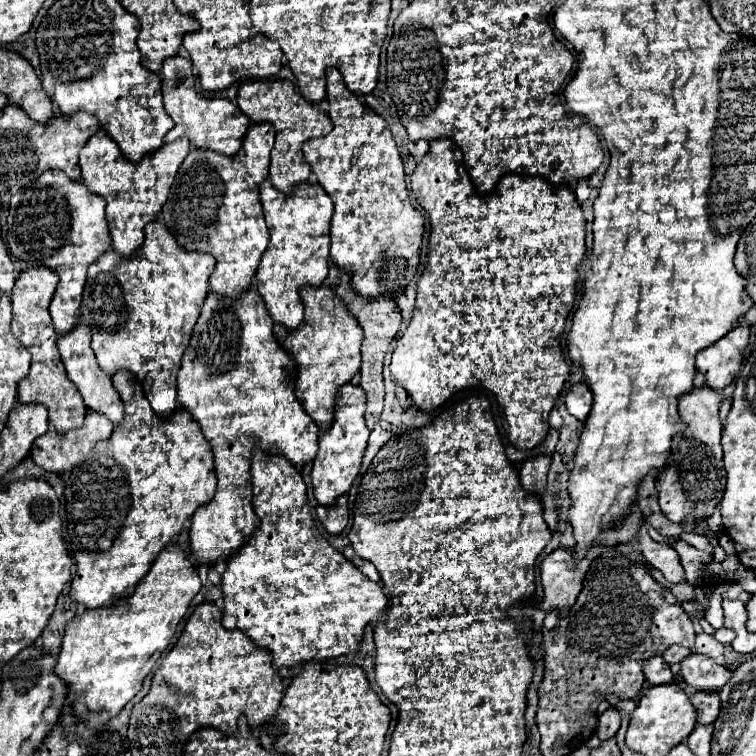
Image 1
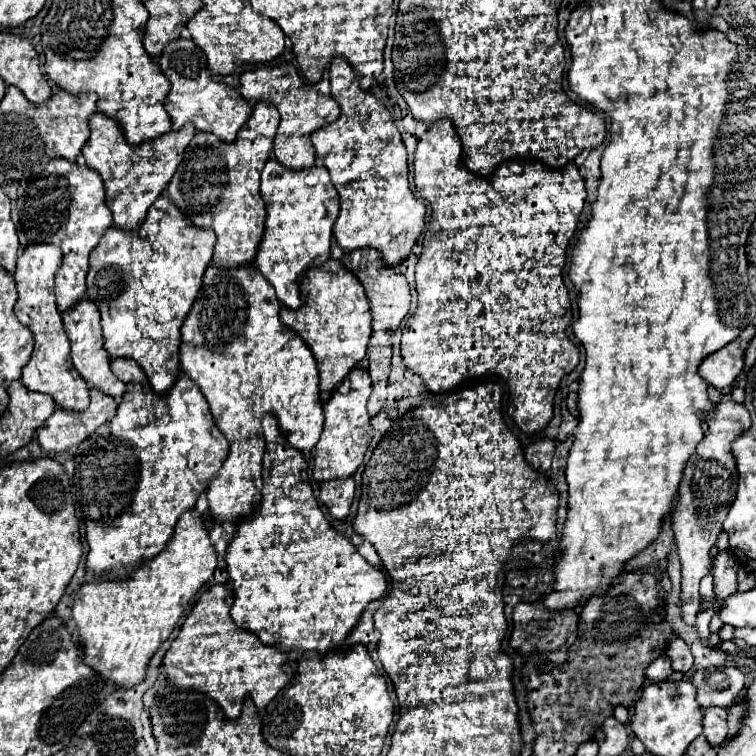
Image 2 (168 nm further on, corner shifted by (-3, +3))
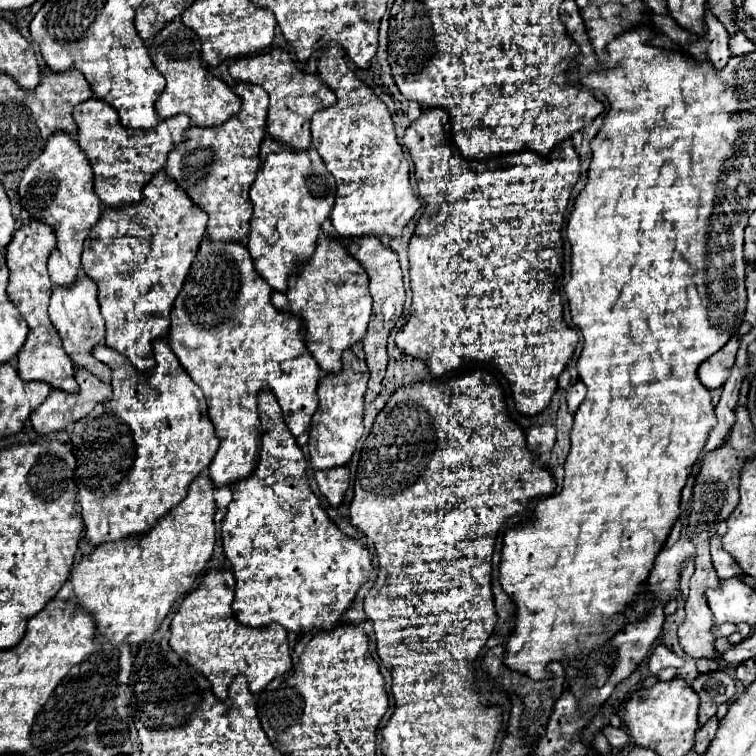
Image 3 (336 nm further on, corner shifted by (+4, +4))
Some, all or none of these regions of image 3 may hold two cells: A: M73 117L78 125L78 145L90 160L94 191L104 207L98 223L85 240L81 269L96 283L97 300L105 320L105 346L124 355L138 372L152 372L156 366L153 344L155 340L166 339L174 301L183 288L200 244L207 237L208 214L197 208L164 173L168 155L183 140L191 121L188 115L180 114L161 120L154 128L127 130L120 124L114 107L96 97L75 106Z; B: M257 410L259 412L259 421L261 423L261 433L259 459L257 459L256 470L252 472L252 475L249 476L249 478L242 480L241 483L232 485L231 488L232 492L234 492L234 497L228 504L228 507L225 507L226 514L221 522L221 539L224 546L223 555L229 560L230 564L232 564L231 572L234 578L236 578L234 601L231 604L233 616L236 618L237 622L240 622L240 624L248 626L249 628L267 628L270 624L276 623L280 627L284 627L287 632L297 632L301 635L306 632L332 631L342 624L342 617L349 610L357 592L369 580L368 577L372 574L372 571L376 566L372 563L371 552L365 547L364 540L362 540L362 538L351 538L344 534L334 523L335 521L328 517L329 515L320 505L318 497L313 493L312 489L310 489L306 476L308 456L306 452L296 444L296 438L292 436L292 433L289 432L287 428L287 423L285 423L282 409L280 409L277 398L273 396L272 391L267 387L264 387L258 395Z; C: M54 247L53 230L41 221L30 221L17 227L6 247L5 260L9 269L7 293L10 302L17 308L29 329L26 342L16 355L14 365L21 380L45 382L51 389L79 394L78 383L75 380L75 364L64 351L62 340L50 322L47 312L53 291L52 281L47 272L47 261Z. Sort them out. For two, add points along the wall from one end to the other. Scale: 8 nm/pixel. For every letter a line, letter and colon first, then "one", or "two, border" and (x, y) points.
A: two, border (163, 171), (157, 173), (143, 188), (142, 198), (138, 203), (104, 208)
B: one
C: one

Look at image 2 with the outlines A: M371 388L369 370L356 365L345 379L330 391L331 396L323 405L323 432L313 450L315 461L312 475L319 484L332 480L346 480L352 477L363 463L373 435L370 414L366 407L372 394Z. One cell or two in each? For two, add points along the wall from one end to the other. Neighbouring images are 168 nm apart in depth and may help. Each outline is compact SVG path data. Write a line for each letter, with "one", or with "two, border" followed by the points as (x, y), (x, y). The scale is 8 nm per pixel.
A: one

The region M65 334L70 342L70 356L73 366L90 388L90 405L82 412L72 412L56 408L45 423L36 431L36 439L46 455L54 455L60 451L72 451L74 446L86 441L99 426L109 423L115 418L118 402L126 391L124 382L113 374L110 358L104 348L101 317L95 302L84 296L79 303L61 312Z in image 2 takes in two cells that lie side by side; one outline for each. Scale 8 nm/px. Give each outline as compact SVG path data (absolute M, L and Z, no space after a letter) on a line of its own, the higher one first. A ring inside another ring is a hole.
M84 296L79 303L61 312L61 319L65 328L65 334L69 338L70 356L73 366L79 375L83 377L87 386L100 389L107 393L108 396L113 396L118 401L121 400L126 391L126 386L111 371L110 358L104 348L100 312L95 302Z
M90 388L90 405L82 412L72 412L67 409L56 408L55 411L47 418L45 423L36 431L36 439L42 451L46 455L54 455L60 451L72 451L74 446L79 445L82 441L86 441L99 426L109 423L115 418L118 407L118 400L113 396L100 389Z

